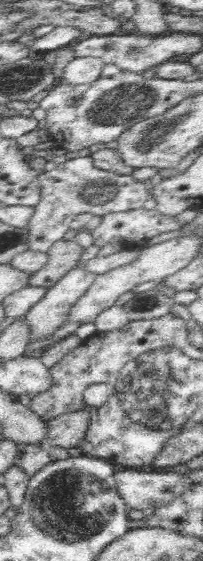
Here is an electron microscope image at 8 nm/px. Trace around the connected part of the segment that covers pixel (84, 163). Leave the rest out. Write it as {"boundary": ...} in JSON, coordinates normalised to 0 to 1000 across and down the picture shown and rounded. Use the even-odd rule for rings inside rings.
{"boundary":[[[379,280],[315,285],[256,305],[202,307],[197,358],[167,369],[163,383],[138,398],[138,444],[236,449],[241,442],[310,426],[340,410],[340,399],[394,380],[453,380],[512,385],[547,378],[626,376],[704,371],[749,364],[739,340],[719,326],[537,305],[502,305],[458,294],[453,280]]]}

